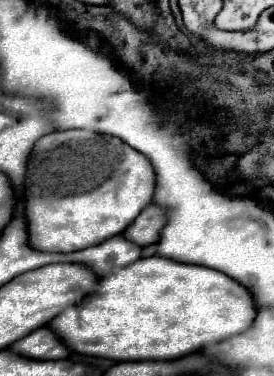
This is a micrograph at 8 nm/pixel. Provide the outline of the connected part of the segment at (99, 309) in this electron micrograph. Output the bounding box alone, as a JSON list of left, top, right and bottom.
[48,256,256,360]

